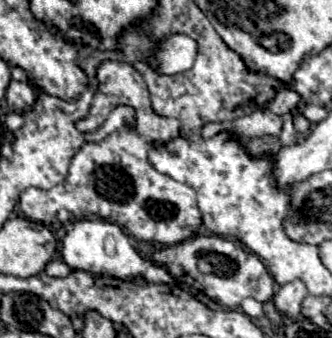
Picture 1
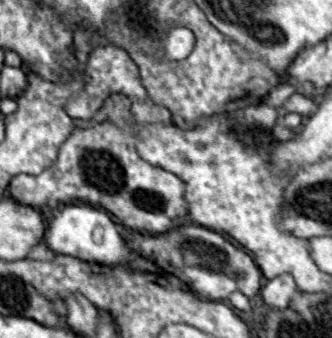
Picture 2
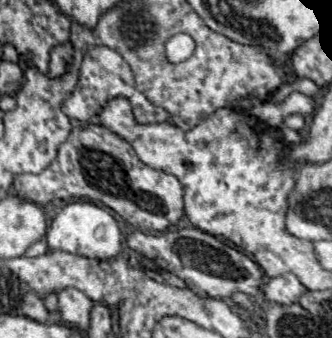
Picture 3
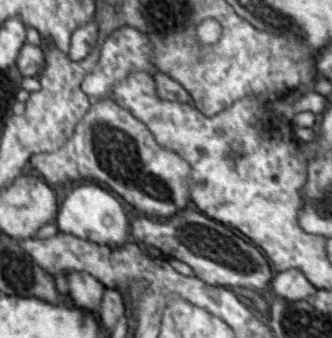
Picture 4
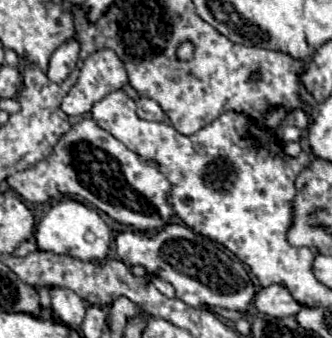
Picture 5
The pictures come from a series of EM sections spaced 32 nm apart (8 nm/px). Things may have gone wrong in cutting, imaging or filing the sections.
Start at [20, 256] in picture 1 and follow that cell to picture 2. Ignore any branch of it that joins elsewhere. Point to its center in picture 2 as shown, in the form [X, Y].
[12, 228]

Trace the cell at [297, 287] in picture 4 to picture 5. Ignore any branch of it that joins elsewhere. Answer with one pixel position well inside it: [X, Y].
[276, 301]

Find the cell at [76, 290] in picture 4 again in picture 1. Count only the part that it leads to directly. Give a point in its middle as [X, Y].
[98, 332]

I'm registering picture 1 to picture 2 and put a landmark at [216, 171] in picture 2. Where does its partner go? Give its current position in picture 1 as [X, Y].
[225, 179]

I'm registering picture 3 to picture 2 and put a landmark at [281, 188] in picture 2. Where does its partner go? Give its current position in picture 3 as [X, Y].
[283, 193]

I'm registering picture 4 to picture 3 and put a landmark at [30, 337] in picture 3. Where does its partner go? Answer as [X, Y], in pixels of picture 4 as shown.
[41, 321]

